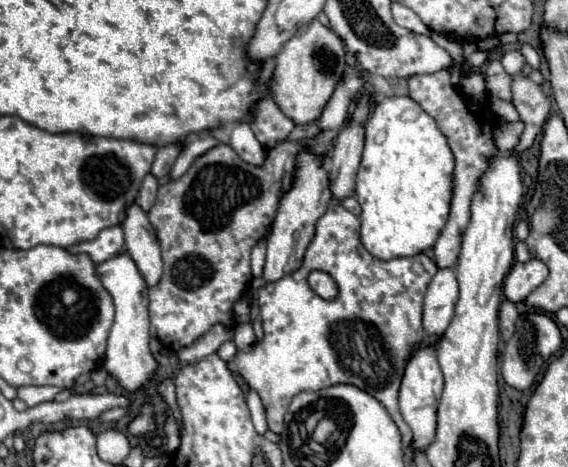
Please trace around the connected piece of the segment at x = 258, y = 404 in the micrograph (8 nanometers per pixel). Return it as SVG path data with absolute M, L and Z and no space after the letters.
M250 390L248 396L246 396L246 402L248 402L250 414L252 414L252 422L254 422L256 430L258 430L258 434L264 434L266 428L268 428L268 424L266 424L266 412L264 412L260 396L254 390Z

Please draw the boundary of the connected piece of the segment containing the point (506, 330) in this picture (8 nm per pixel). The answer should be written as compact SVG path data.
M504 300L500 304L500 336L502 336L504 342L510 340L510 336L514 334L514 322L516 322L516 318L518 318L516 306L512 302Z

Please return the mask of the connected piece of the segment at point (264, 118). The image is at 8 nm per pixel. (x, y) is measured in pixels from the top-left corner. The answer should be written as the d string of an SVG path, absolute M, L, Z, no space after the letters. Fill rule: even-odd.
M266 96L256 106L256 120L250 124L254 136L266 150L276 148L280 142L284 142L288 134L294 130L294 126L296 124L288 116L284 116L282 110L274 104L272 96Z

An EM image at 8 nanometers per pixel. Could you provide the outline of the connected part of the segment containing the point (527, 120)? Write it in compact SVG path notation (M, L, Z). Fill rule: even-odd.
M518 76L512 80L512 94L514 94L512 102L520 114L520 120L526 124L526 128L520 136L520 144L516 146L516 150L522 152L532 146L536 134L542 130L542 126L550 114L552 102L542 92L542 88L526 76Z

